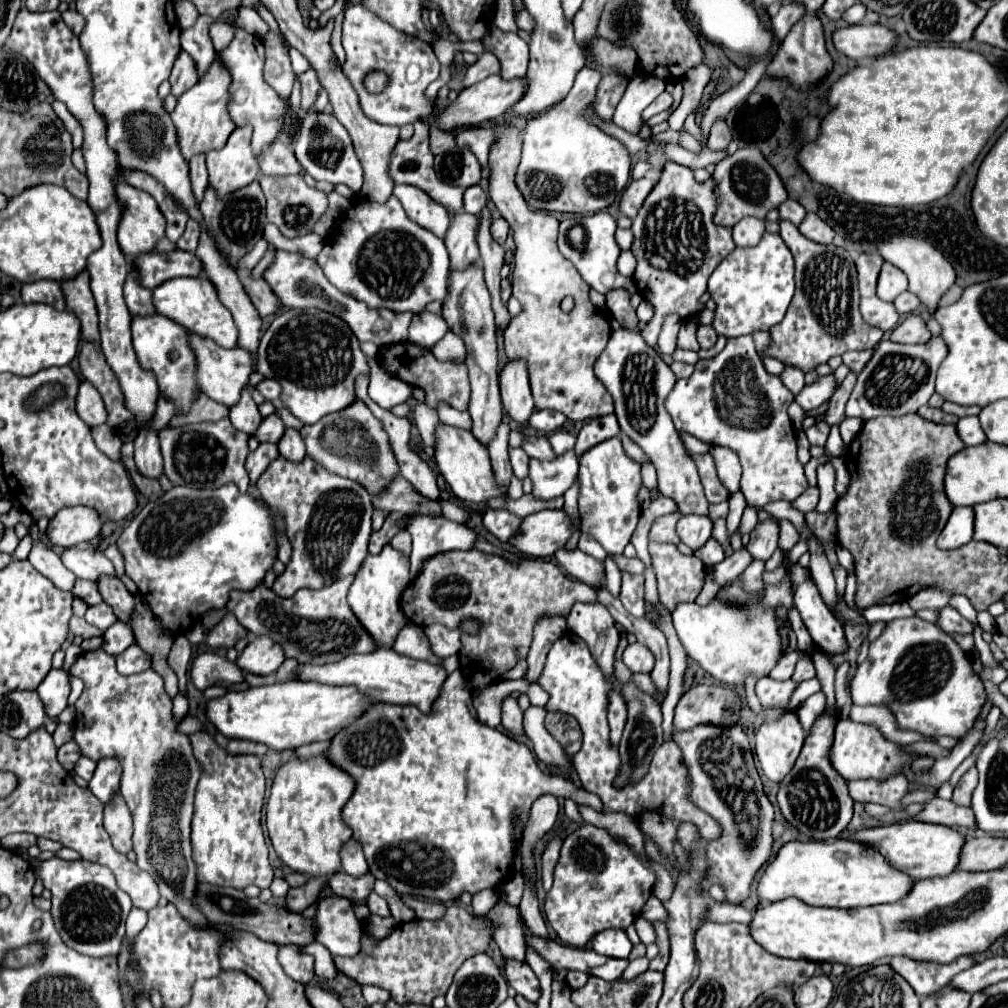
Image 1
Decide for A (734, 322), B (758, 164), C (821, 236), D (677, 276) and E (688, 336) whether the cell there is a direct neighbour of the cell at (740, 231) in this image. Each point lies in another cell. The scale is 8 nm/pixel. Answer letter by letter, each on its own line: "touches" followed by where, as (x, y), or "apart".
A: touches (751, 245)
B: touches (748, 216)
C: apart
D: touches (732, 237)
E: apart

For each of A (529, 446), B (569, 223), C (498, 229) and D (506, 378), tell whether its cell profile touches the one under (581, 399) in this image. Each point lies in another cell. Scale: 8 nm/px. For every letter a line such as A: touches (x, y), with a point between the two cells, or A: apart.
A: apart
B: touches (570, 260)
C: touches (506, 221)
D: touches (529, 379)

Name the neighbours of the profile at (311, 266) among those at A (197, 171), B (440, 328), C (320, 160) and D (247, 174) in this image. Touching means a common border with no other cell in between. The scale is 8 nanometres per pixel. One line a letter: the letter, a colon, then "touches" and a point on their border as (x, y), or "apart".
A: apart
B: touches (408, 326)
C: apart
D: apart

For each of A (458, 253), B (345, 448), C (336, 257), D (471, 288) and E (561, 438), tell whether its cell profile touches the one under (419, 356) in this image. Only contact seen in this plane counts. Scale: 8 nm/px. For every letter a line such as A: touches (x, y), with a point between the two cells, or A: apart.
A: apart
B: apart
C: apart
D: touches (469, 385)
E: apart

